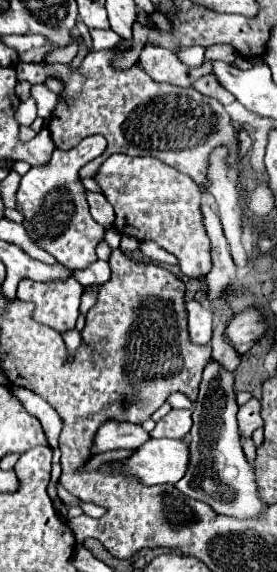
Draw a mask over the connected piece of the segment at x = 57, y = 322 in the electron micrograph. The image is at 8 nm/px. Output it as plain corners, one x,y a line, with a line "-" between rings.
74,277
66,283
34,283
32,279
22,279
17,287
20,301
36,303
35,321
60,333
76,327
82,293
84,287

